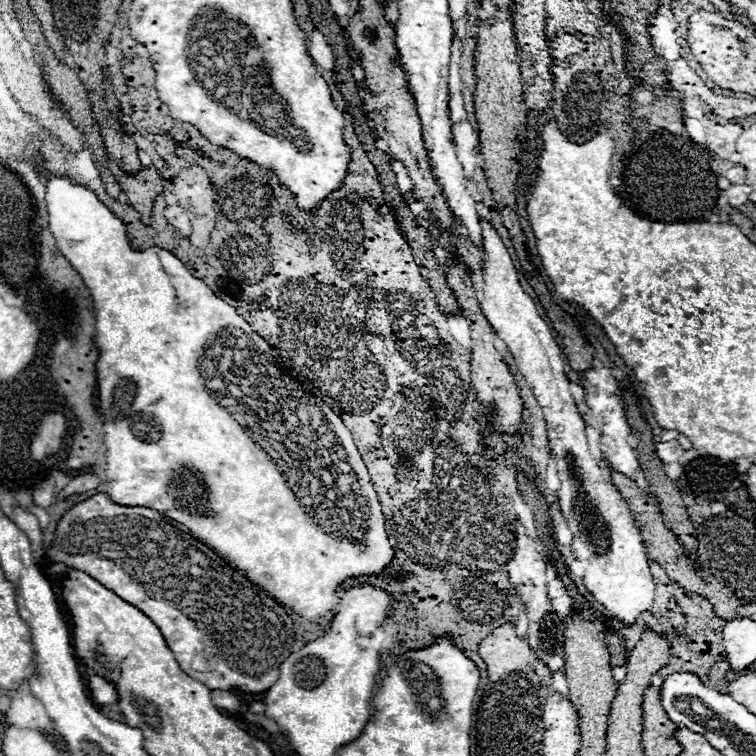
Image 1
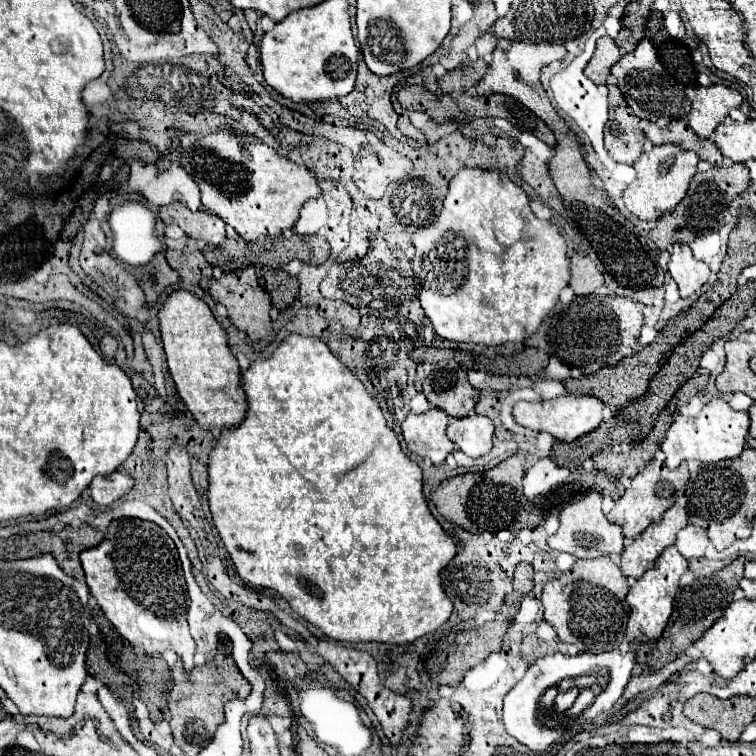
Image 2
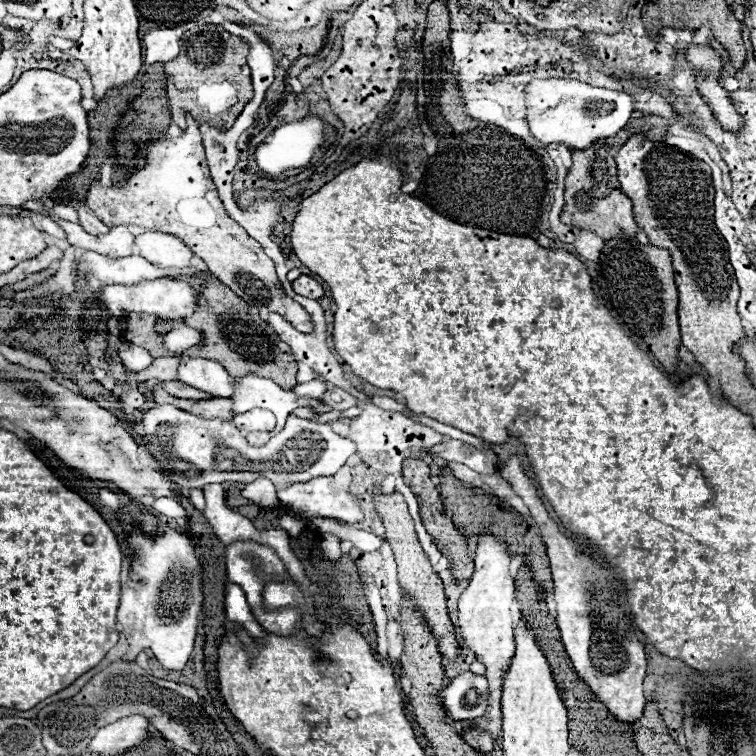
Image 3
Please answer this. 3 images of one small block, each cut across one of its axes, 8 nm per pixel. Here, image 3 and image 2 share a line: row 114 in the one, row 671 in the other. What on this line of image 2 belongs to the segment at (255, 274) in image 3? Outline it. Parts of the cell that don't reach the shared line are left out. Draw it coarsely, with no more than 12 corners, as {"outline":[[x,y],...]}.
{"outline":[[114,520],[80,560],[104,616],[194,668],[186,580],[162,528]]}

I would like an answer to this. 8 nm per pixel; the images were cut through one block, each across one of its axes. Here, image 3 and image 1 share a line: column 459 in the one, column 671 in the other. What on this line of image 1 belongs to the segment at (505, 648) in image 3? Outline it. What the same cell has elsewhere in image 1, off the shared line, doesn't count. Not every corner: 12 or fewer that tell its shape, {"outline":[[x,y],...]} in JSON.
{"outline":[[670,606],[670,626],[682,632],[686,624],[684,614]]}

